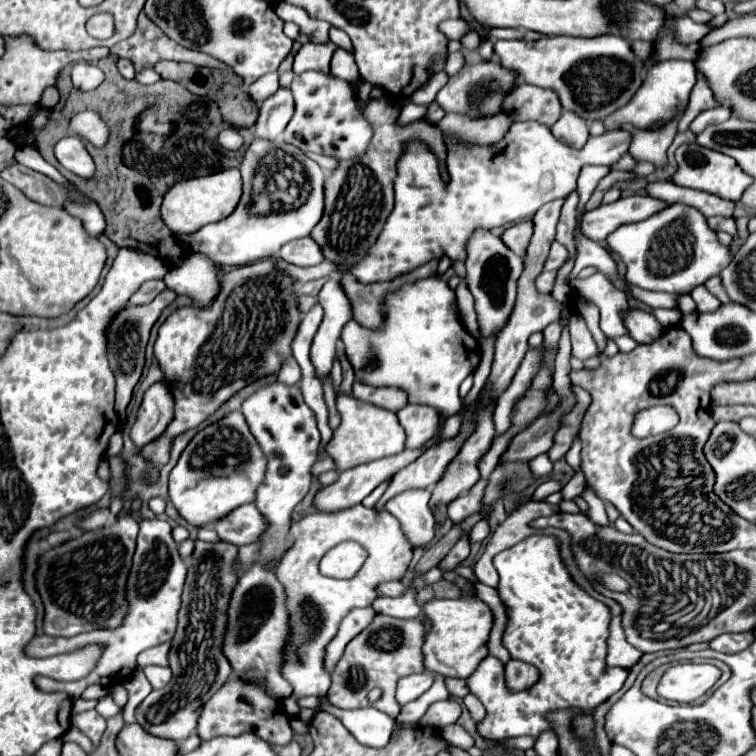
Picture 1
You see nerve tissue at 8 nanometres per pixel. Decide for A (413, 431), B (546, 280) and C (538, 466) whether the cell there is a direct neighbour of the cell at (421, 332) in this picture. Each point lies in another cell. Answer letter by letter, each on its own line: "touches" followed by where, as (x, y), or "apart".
A: touches (430, 406)
B: apart
C: apart

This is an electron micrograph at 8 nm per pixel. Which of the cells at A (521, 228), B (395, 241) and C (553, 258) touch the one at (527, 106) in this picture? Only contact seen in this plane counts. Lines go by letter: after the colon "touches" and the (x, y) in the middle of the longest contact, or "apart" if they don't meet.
A: apart
B: touches (532, 120)
C: apart

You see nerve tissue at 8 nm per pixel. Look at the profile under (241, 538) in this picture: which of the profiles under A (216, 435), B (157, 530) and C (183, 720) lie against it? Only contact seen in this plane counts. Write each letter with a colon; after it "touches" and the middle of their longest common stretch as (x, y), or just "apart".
A: touches (232, 511)
B: apart
C: touches (229, 543)

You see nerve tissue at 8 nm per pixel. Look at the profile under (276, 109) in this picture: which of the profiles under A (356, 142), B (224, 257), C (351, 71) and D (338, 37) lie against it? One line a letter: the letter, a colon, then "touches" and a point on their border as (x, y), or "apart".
A: touches (292, 113)
B: touches (265, 138)
C: apart
D: apart

